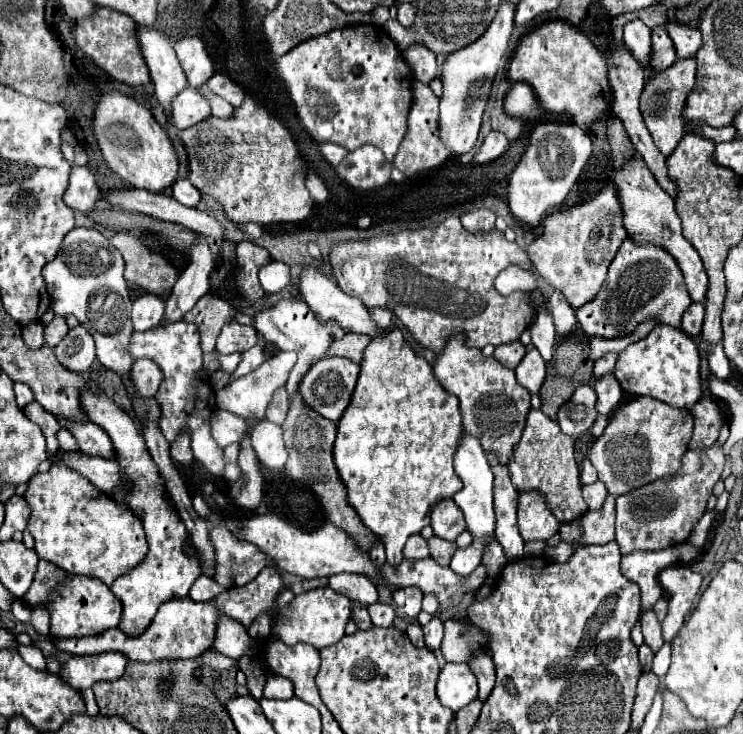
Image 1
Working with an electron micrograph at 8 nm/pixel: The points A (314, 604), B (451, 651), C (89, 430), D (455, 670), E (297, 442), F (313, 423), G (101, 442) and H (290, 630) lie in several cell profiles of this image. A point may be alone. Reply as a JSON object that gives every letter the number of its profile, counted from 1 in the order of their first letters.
{"A":1,"B":2,"C":3,"D":4,"E":5,"F":5,"G":3,"H":1}

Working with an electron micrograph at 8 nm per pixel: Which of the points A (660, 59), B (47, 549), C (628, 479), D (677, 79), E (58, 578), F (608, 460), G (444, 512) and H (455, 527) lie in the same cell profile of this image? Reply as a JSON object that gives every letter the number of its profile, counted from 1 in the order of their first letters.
{"A":1,"B":2,"C":3,"D":4,"E":5,"F":3,"G":6,"H":6}

